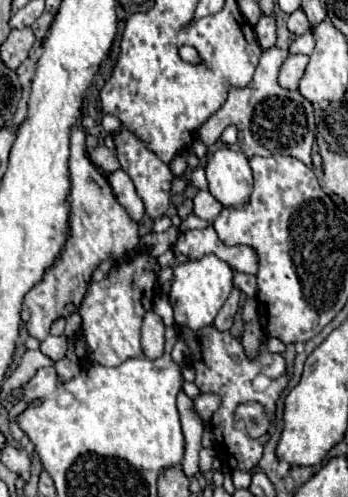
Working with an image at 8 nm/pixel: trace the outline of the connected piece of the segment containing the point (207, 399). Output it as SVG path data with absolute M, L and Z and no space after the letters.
M201 394L197 400L193 400L193 406L195 406L195 410L197 410L197 414L203 418L203 420L207 420L207 418L211 418L211 414L219 408L219 396L215 396L215 394Z

